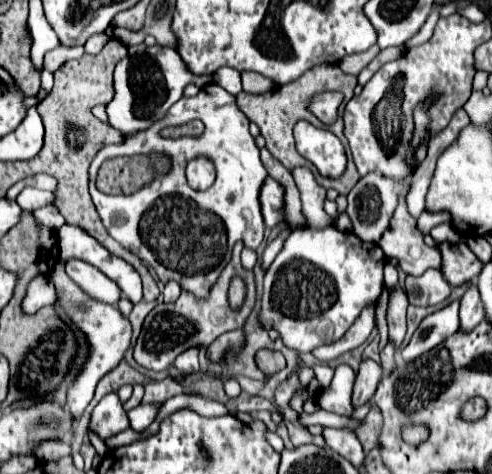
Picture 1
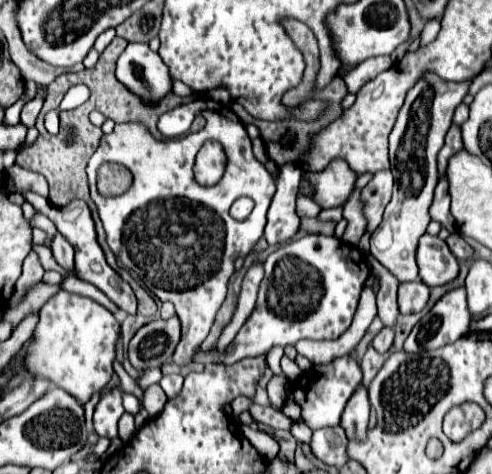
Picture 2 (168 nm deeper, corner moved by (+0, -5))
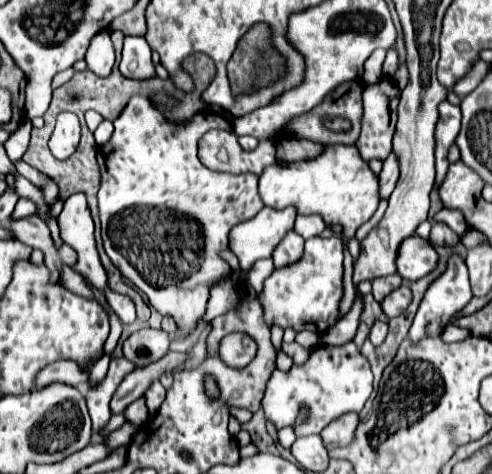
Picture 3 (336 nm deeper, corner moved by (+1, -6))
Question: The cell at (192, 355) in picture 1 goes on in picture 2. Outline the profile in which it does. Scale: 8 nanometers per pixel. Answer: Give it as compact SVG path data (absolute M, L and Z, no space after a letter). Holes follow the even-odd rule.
M194 99L194 105L190 101L160 115L160 133L176 139L156 141L140 123L116 125L110 135L102 137L100 147L88 163L90 197L96 203L110 249L124 269L140 275L148 291L160 301L172 301L176 307L176 315L182 321L182 339L172 357L176 365L194 363L226 299L226 285L234 273L236 257L246 257L264 237L266 211L276 191L272 175L252 155L250 137L236 113L226 105L218 105L218 109L204 107L204 99ZM196 115L204 116L206 127L198 133L188 133ZM214 139L222 145L228 158L224 177L212 187L200 187L192 175L194 157L200 145ZM104 161L124 163L134 173L134 183L126 193L118 197L98 195L96 169ZM238 197L250 197L254 201L254 209L244 221L230 217L230 207Z

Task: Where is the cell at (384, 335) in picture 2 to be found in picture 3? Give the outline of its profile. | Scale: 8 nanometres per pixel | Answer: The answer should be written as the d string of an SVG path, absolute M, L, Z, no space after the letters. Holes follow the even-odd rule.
M375 320L375 324L371 326L371 334L369 334L369 340L379 346L387 336L387 322L381 322L381 320Z

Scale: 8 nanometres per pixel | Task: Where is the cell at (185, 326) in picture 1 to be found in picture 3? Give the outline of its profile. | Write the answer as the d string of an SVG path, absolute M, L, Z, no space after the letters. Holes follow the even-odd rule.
M143 328L131 334L123 344L123 356L131 362L139 362L139 366L153 364L161 360L169 352L169 334L165 330Z

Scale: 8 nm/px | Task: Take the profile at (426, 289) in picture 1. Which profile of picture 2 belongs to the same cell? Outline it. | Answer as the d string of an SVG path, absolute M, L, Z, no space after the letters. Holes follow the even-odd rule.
M412 281L412 283L400 283L398 289L398 305L402 315L418 313L426 307L430 299L430 287L424 281Z

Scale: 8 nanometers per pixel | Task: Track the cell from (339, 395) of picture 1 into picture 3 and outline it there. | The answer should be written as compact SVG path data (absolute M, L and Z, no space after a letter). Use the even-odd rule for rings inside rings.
M347 342L341 346L315 346L309 354L309 360L301 366L293 366L289 372L275 370L267 382L263 412L265 420L269 420L277 430L291 426L297 436L319 434L329 422L347 414L361 412L367 398L373 390L373 372L369 360L357 350L355 342ZM305 402L309 406L309 420L305 424L297 424L299 404Z

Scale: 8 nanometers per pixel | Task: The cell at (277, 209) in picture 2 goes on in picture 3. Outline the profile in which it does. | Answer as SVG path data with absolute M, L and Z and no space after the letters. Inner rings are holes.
M289 232L273 252L273 262L275 268L285 268L301 260L301 256L303 256L303 238L295 232Z

